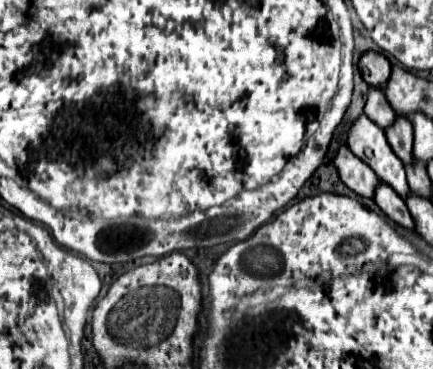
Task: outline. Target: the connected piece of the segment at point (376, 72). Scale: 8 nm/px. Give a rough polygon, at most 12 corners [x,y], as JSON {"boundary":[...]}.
{"boundary":[[378,52],[360,58],[362,80],[372,88],[388,82],[392,64]]}

